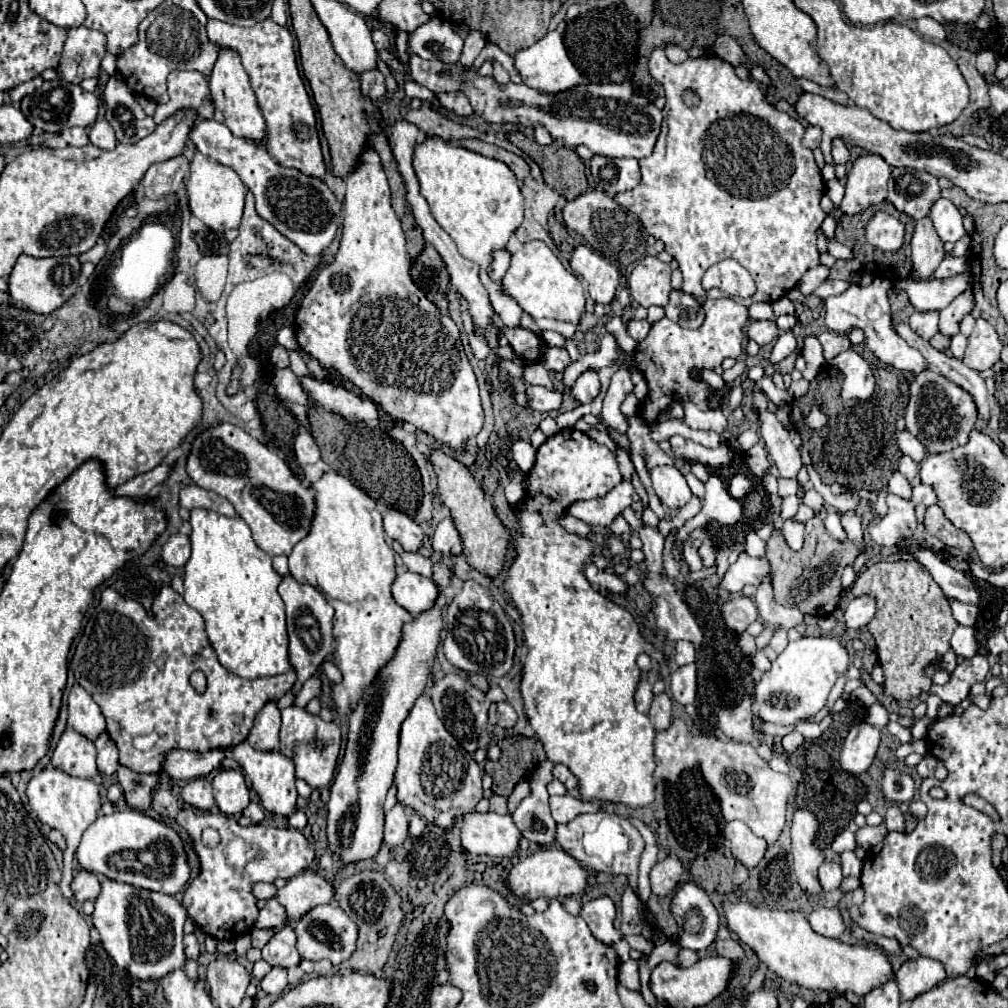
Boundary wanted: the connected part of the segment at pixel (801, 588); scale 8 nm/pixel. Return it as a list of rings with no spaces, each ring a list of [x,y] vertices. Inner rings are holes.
[[[811,519],[807,523],[805,547],[799,553],[793,553],[779,531],[771,535],[767,541],[767,559],[771,563],[771,583],[775,601],[781,605],[797,607],[801,613],[809,613],[815,617],[831,615],[841,597],[841,575],[847,565],[853,565],[855,559],[863,553],[853,541],[833,539],[821,519]],[[809,551],[809,553],[807,553]]]

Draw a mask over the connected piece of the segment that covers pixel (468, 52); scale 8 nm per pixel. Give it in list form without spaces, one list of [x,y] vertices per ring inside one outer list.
[[[471,31],[467,37],[465,37],[465,51],[459,59],[459,65],[463,69],[469,69],[473,65],[473,61],[477,59],[477,55],[481,53],[481,49],[485,47],[485,39],[479,31]]]

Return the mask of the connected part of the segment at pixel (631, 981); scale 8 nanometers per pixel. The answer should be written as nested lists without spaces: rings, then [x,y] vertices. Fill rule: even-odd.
[[[629,959],[627,963],[621,963],[619,981],[621,981],[627,989],[635,989],[635,991],[639,991],[641,983],[639,983],[639,973],[637,973],[637,961]]]

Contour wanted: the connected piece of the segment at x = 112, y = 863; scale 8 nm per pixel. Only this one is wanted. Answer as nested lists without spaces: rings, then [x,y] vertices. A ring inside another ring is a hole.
[[[125,809],[125,811],[115,811],[105,817],[97,817],[97,821],[85,831],[79,849],[77,849],[77,859],[79,865],[91,873],[99,873],[103,877],[129,883],[141,889],[149,891],[159,891],[165,895],[175,895],[179,893],[185,883],[191,879],[191,865],[187,863],[187,853],[183,849],[183,841],[175,829],[165,825],[163,821],[151,819],[135,809]],[[165,841],[173,847],[173,857],[171,863],[169,859],[161,859],[153,855],[151,859],[145,859],[149,845]],[[129,851],[129,853],[121,853]]]

